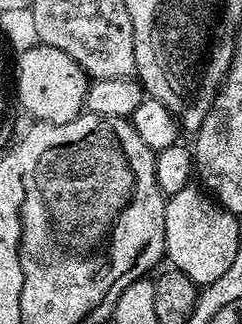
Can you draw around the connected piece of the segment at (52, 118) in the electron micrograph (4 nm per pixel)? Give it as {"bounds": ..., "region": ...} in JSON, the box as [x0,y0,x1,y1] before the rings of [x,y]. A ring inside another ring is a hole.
{"bounds":[16,44,88,124],"region":[[[41,44],[21,51],[18,57],[18,82],[16,78],[16,102],[31,114],[31,119],[52,124],[68,124],[83,113],[86,104],[88,76],[60,48]]]}

